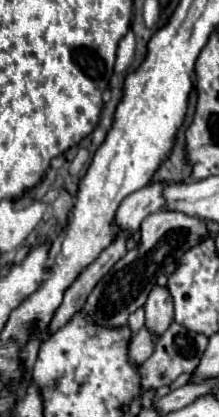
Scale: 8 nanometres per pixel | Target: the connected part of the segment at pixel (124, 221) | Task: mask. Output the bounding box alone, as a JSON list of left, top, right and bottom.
[114,183,164,237]

